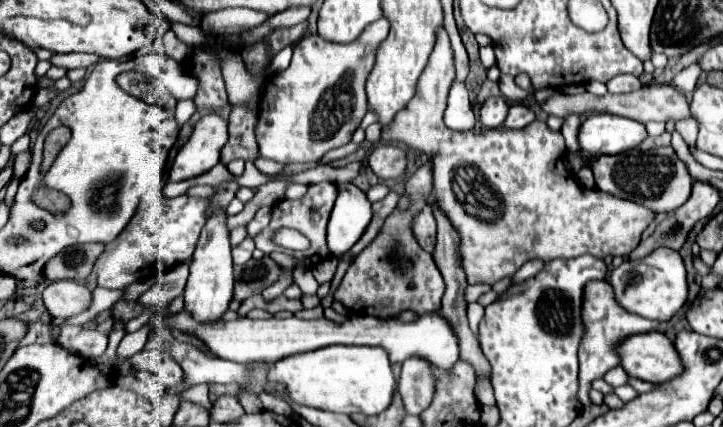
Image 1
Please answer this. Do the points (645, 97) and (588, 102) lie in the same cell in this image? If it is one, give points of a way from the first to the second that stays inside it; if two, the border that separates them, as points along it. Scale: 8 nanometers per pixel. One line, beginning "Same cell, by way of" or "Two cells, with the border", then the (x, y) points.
Same cell, by way of (617, 98)

